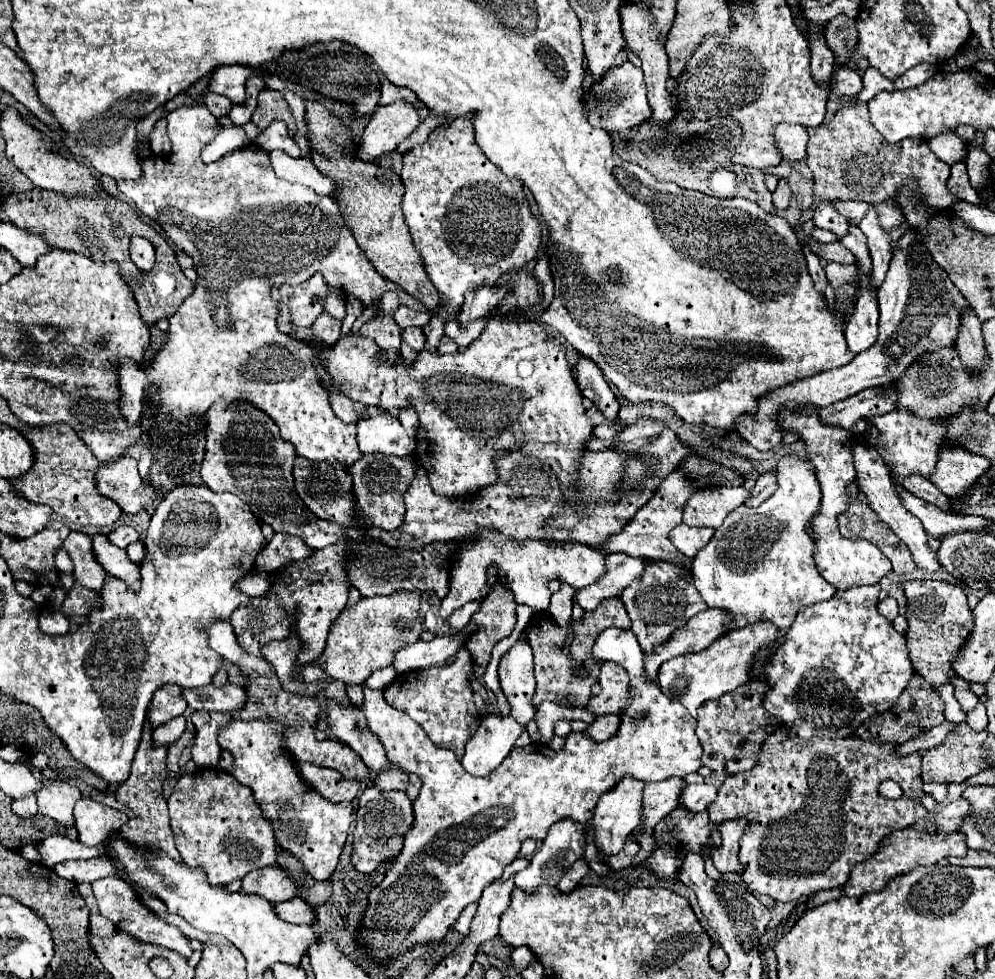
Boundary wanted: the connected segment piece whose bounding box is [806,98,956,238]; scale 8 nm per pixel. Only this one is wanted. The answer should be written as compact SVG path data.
M848 98L848 100L840 102L840 106L834 112L830 122L824 122L822 126L806 128L806 130L808 130L808 136L810 136L810 142L808 142L808 168L814 174L814 201L812 205L816 209L812 220L814 220L814 226L818 226L818 228L832 230L834 234L838 234L842 238L844 234L848 234L850 224L834 207L834 199L849 201L857 198L869 204L892 200L898 204L898 189L912 178L916 180L916 184L920 184L920 198L928 208L950 208L956 202L956 196L952 196L946 188L946 180L950 176L950 166L940 162L934 156L934 152L928 148L928 140L926 138L906 138L906 140L896 142L896 144L886 142L884 136L880 136L876 132L876 128L870 124L866 102L858 102L856 98Z

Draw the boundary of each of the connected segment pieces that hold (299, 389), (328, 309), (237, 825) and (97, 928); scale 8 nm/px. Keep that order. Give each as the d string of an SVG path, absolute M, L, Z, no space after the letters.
M204 104L202 108L178 108L170 112L166 120L172 152L168 156L142 160L142 176L138 180L118 180L118 190L134 202L146 218L158 222L164 234L194 260L198 282L194 294L188 296L168 320L168 340L154 360L138 364L132 358L120 358L118 408L126 424L140 426L142 434L150 434L152 448L158 448L164 438L170 438L170 432L182 436L184 428L186 432L194 432L198 426L206 426L210 406L218 398L224 398L228 404L248 402L266 412L280 428L280 436L294 444L296 456L306 458L310 464L356 462L360 458L356 424L344 424L334 416L328 396L320 390L320 382L316 382L316 370L312 366L314 346L310 342L294 340L278 330L278 308L270 298L270 290L282 284L300 284L314 274L322 274L330 288L372 292L372 302L376 302L382 292L386 292L386 280L356 244L334 196L320 196L308 186L280 180L270 166L268 152L258 144L246 144L211 164L202 162L202 146L220 132L218 120Z
M330 290L328 292L328 298L326 298L326 304L324 304L324 312L330 314L332 318L336 318L336 320L344 320L344 316L346 316L344 304L346 304L344 296L338 296L336 292Z
M200 768L192 774L182 774L168 798L168 808L170 828L184 864L190 868L200 866L210 886L228 886L248 872L276 862L272 828L264 822L252 790L240 786L228 772Z
M92 908L90 910L90 934L110 938L114 932L116 932L116 926L112 926L112 922L108 922L108 918L104 918L96 908Z

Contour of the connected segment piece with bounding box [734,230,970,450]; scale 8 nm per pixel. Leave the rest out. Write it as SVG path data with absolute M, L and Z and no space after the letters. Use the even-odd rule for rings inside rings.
M908 230L904 238L900 238L886 280L878 288L878 306L880 306L880 324L878 324L880 334L872 348L856 354L852 362L840 368L796 380L792 384L768 392L766 396L760 398L754 414L740 416L734 422L734 430L754 448L772 450L782 442L784 428L778 422L782 408L790 412L798 412L800 408L824 408L838 400L854 396L860 390L892 384L920 354L956 342L960 326L960 310L964 310L964 306L970 304L960 294L960 290L952 286L952 280L936 266L928 248L924 244L914 242L914 232Z

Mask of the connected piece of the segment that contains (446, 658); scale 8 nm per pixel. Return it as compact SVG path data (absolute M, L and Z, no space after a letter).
M470 622L460 634L452 636L434 636L434 640L424 642L418 640L410 646L404 646L396 652L394 668L400 674L406 674L410 670L422 670L428 666L444 666L448 662L454 662L458 650L470 640L470 636L476 632L476 624Z

